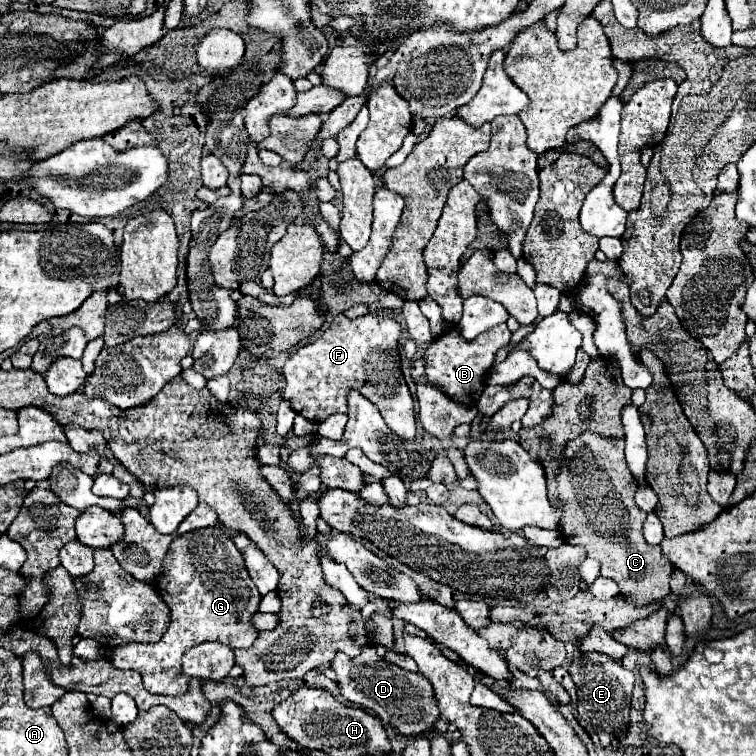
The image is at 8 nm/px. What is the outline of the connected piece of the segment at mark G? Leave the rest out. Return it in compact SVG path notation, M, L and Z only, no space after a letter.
M218 526L202 528L198 538L192 532L184 534L184 536L176 538L172 542L170 550L166 552L166 558L164 558L166 562L162 562L162 572L156 576L156 582L154 582L158 594L162 594L162 600L170 608L170 626L164 632L164 636L160 638L160 642L156 642L156 644L130 642L130 644L110 648L106 652L106 658L114 668L138 670L142 674L144 688L152 694L164 694L164 696L186 694L188 678L178 678L176 674L180 672L180 666L182 666L180 658L188 648L208 642L208 640L226 644L230 648L248 648L254 642L254 638L258 638L258 630L252 624L252 616L258 612L262 596L260 596L258 588L254 586L252 578L248 576L248 570L244 566L244 556L234 546L232 538L228 538L226 534L216 534L214 530L222 530L222 528L218 528Z

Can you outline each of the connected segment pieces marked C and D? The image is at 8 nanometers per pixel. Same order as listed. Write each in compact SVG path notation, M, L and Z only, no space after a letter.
M586 432L568 442L568 450L564 450L560 464L548 456L548 444L540 446L540 458L544 458L546 466L552 466L546 468L546 472L556 472L550 494L552 504L562 510L558 530L564 542L582 546L586 558L598 560L600 576L612 578L620 586L620 598L626 602L648 606L668 596L672 566L662 558L662 548L650 546L642 536L646 512L634 504L636 480L624 460L624 438L602 438Z
M362 646L362 652L354 658L348 658L344 652L336 652L330 668L338 676L340 694L364 708L378 712L380 720L388 722L396 732L402 734L420 734L428 732L430 726L438 720L438 708L434 708L434 694L430 682L418 672L406 672L376 654L372 646Z

